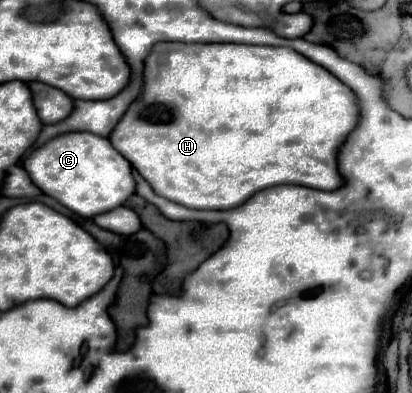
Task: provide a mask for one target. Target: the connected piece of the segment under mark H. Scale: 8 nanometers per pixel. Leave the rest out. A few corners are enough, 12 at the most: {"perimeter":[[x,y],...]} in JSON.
{"perimeter":[[162,43],[108,135],[156,195],[342,185],[356,95],[294,49]]}

